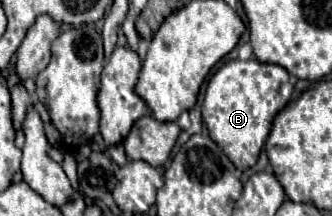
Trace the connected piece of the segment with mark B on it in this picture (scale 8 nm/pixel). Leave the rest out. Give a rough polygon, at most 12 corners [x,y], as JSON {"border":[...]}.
{"border":[[255,58],[211,76],[203,120],[239,170],[289,104],[287,70]]}

